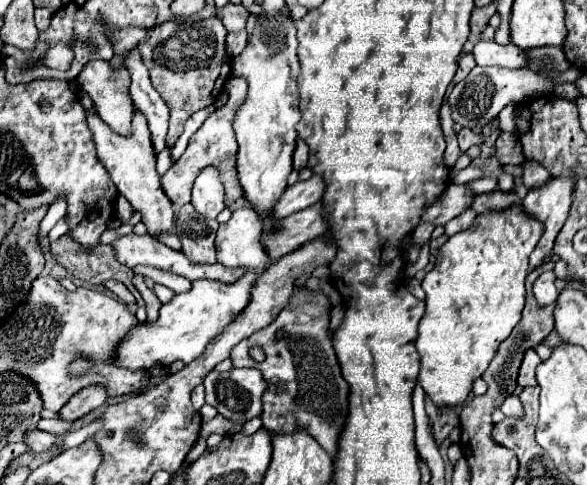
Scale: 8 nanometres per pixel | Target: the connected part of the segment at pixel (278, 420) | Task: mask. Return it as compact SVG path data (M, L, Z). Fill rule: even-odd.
M292 297L288 307L276 317L276 321L270 327L240 341L240 345L232 349L230 359L234 367L256 367L262 371L268 383L268 389L262 395L264 427L280 435L288 435L292 431L306 431L318 441L318 445L332 459L336 459L338 441L348 419L350 385L342 377L334 345L328 337L328 319L330 319L328 313L330 313L330 303L324 297L314 297L306 305L300 305ZM280 327L284 327L288 335L276 343L274 335ZM252 347L264 349L266 359L262 363L256 363L250 357L248 351Z

